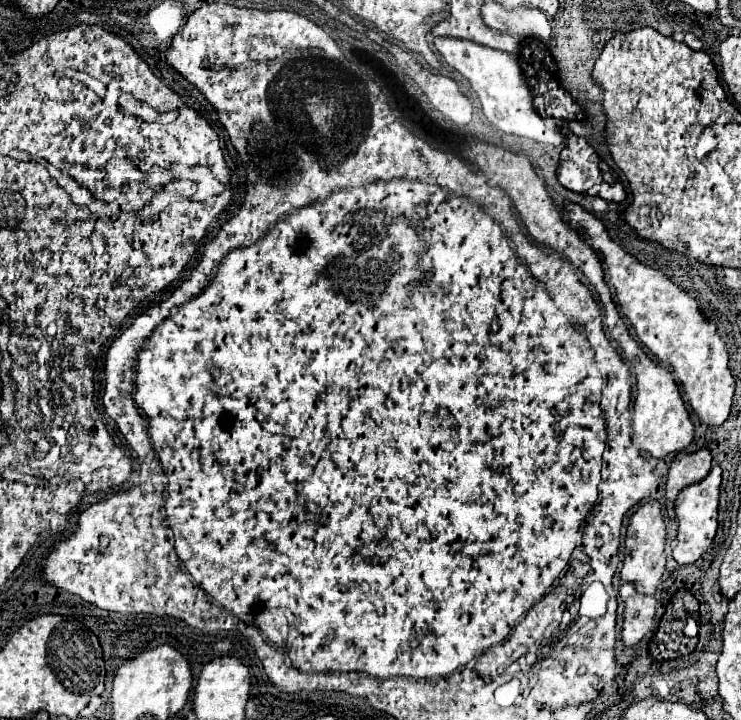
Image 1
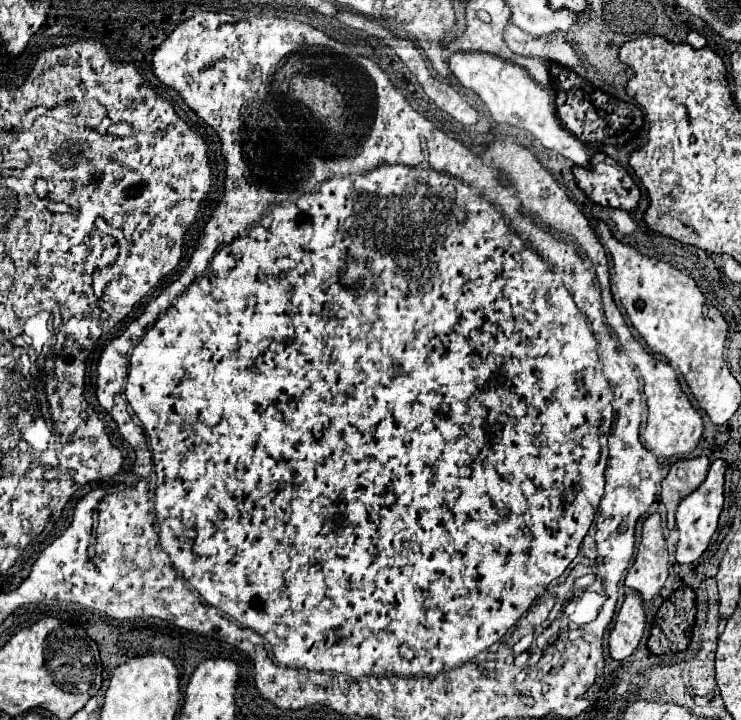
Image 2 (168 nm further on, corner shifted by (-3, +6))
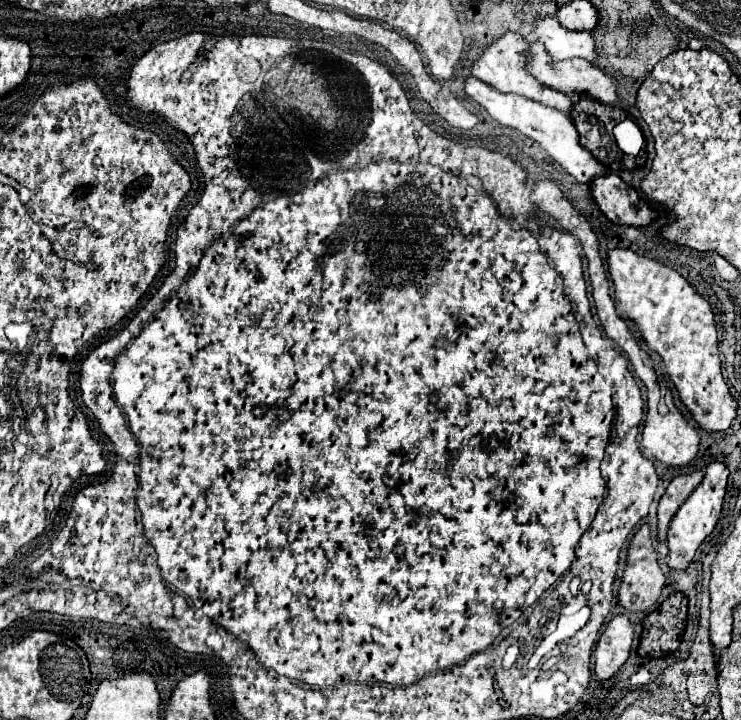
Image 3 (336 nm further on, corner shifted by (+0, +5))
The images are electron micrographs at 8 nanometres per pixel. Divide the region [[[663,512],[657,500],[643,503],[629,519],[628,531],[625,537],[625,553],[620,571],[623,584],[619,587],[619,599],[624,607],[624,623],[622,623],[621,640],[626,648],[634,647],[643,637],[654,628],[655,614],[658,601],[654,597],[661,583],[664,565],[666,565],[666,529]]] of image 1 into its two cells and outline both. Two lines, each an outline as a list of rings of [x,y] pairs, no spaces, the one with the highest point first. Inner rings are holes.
[[[649,500],[643,503],[629,519],[628,531],[625,537],[625,553],[623,565],[620,571],[620,579],[623,583],[629,583],[636,588],[638,593],[654,596],[659,583],[661,583],[664,565],[666,565],[666,529],[664,525],[663,512],[657,500]]]
[[[623,583],[617,591],[624,607],[621,640],[626,648],[631,648],[656,625],[654,616],[658,601],[654,596],[638,593],[629,583]]]

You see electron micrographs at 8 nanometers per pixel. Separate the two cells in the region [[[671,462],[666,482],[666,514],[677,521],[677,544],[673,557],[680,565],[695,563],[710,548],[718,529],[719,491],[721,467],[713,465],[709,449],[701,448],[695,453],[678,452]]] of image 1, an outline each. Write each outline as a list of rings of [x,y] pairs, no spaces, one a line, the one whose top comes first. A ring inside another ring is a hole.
[[[701,448],[695,453],[678,452],[677,454],[671,462],[668,479],[665,482],[665,510],[672,521],[676,518],[674,504],[680,491],[703,481],[713,466],[709,449]]]
[[[717,464],[707,473],[703,481],[685,487],[676,498],[675,520],[677,521],[677,544],[673,548],[673,557],[680,565],[695,563],[710,548],[718,529],[719,491],[721,484],[721,467]]]

